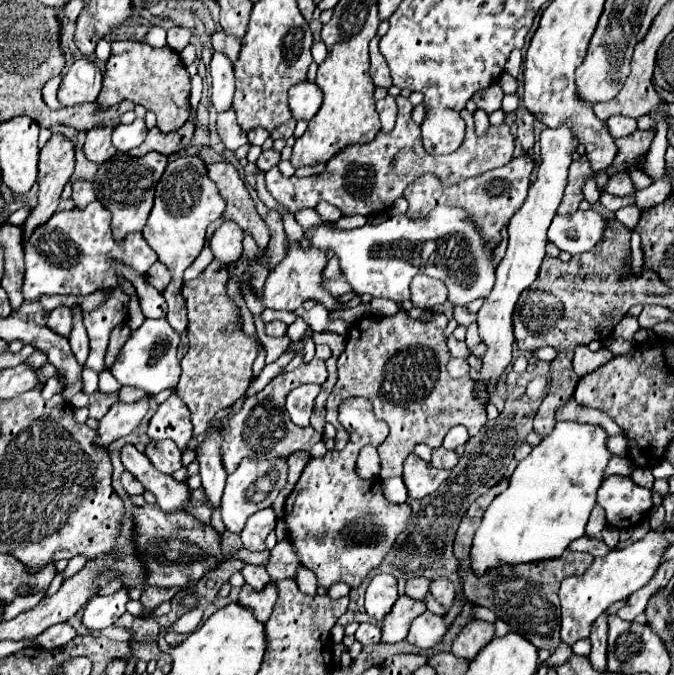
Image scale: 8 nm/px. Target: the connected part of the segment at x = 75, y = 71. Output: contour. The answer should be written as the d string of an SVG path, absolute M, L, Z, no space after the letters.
M78 59L62 79L58 99L66 107L78 103L90 103L96 101L100 89L102 89L100 69L88 59Z

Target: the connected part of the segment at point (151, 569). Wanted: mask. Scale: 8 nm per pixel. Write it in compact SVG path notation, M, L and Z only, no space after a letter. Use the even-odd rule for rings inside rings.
M142 505L140 509L134 509L136 515L136 543L138 551L146 561L148 567L148 585L158 585L158 587L188 587L188 583L196 583L202 579L212 567L220 565L226 555L222 553L222 535L214 531L212 525L204 525L198 519L192 519L192 515L186 513L166 513L156 505Z

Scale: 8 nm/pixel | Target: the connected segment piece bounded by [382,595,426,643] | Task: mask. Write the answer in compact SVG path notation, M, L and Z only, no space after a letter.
M400 595L396 601L396 607L388 613L388 619L382 621L382 641L384 643L396 643L406 639L412 621L426 611L424 601L416 601L408 595Z

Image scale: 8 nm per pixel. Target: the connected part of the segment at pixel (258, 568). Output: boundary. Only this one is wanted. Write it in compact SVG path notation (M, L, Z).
M247 564L241 573L246 579L246 583L252 585L254 589L262 589L270 581L270 575L268 575L268 571L262 565Z

